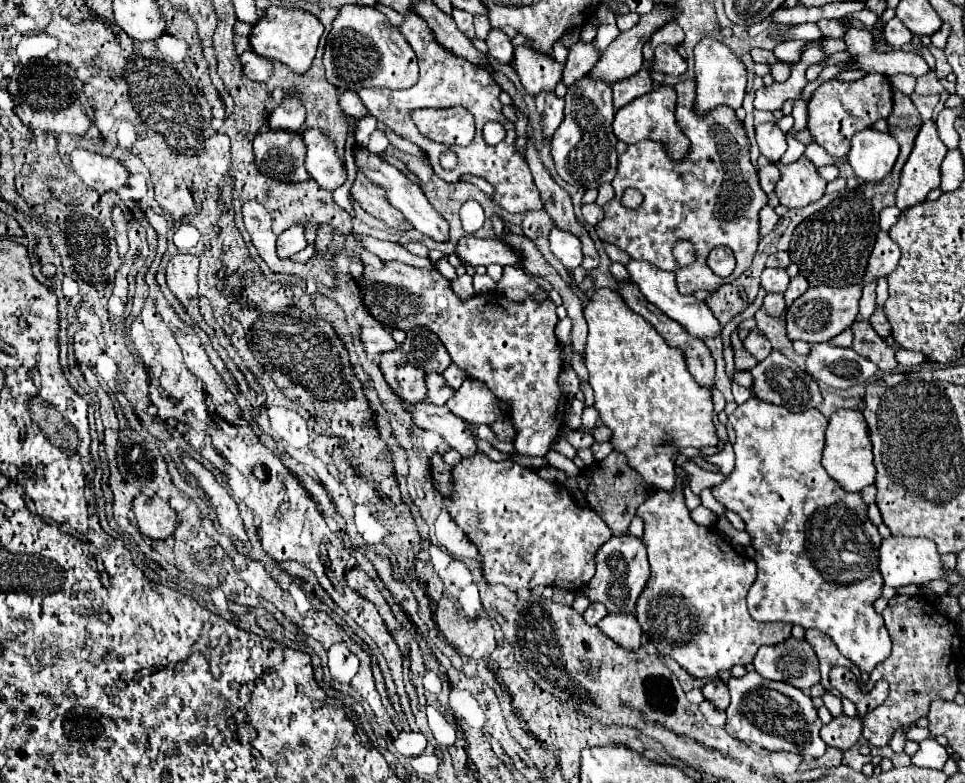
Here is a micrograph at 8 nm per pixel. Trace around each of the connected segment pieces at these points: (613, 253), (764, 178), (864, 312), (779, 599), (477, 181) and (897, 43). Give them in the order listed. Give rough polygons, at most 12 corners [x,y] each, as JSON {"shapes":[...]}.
{"shapes":[[[605,244],[605,250],[613,262],[627,266],[631,258],[617,246]],[[777,164],[759,170],[761,188],[775,190],[781,172]],[[877,280],[863,286],[859,316],[867,320],[875,310]],[[729,414],[757,622],[821,630],[861,670],[881,534],[821,464],[827,418]],[[465,175],[461,182],[470,182],[491,197],[495,189],[486,180]],[[897,18],[885,24],[885,40],[895,50],[913,38]]]}

